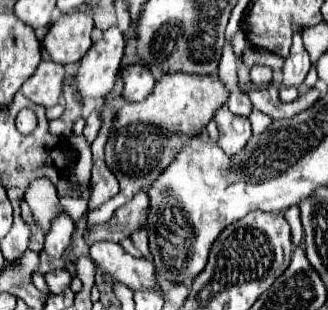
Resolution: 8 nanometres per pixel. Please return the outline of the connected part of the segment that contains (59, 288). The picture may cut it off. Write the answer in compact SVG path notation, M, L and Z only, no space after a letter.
M51 270L51 272L47 272L45 274L45 280L47 280L47 284L49 284L49 290L53 292L53 294L61 294L63 290L67 290L69 286L71 286L71 272L67 272L67 270Z

